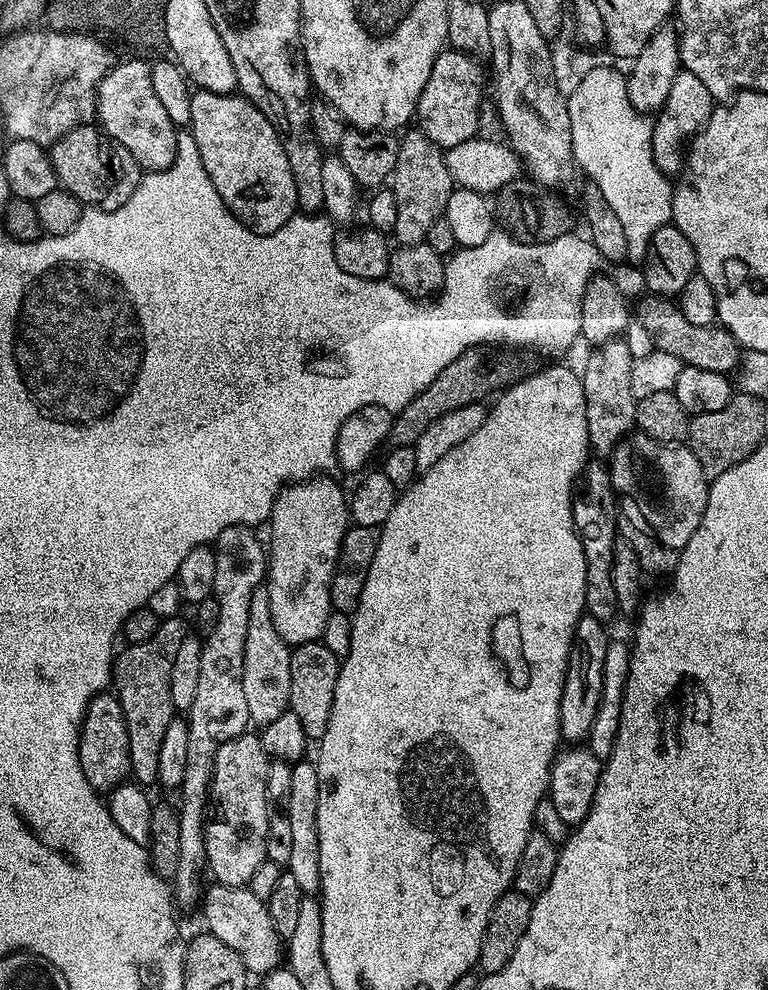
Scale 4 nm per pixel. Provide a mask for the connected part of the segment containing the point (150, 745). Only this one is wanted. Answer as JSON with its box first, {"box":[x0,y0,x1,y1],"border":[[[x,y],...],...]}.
{"box":[114,616,190,786],"border":[[[171,616],[168,620],[161,620],[154,638],[146,638],[146,642],[128,644],[125,652],[121,651],[114,660],[114,692],[120,697],[122,714],[126,722],[126,730],[130,738],[130,776],[136,784],[141,786],[155,785],[158,776],[158,754],[165,737],[166,726],[174,717],[172,699],[170,698],[170,670],[174,658],[178,654],[178,646],[182,646],[184,639],[190,634],[190,628],[180,616]]]}

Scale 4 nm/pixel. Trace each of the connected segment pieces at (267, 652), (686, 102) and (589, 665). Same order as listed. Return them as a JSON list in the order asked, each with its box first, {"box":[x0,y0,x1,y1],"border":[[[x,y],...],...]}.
[{"box":[242,590,290,727],"border":[[[258,590],[250,602],[242,676],[242,690],[245,691],[248,719],[253,725],[264,727],[279,715],[289,711],[290,656],[290,646],[274,629],[267,593]]]},{"box":[652,71,714,178],"border":[[[681,71],[670,86],[670,94],[666,94],[666,102],[660,108],[652,127],[652,144],[654,160],[657,168],[669,178],[679,177],[686,163],[685,149],[697,134],[704,129],[704,123],[710,118],[714,101],[710,90],[702,86],[695,74]]]},{"box":[560,614,610,742],"border":[[[585,614],[574,630],[560,703],[560,734],[568,742],[587,741],[588,731],[594,726],[598,714],[598,702],[602,698],[602,666],[606,662],[610,639],[610,633],[604,628],[607,628],[605,621]]]}]

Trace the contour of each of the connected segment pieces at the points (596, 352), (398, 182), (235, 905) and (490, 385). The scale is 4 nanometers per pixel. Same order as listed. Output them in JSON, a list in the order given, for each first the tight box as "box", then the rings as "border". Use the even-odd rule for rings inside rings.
[{"box":[580,338,637,458],"border":[[[622,338],[608,340],[593,349],[580,376],[586,398],[588,442],[591,451],[597,457],[608,458],[615,448],[621,447],[625,437],[636,428],[637,400],[630,390],[630,370],[633,359],[630,350],[626,350],[626,342]]]},{"box":[390,130,454,245],"border":[[[413,130],[408,137],[400,140],[400,149],[398,150],[398,162],[394,166],[390,177],[390,187],[394,198],[398,202],[398,218],[394,229],[394,236],[400,239],[401,245],[405,244],[423,244],[430,226],[443,217],[446,210],[446,202],[450,198],[454,187],[452,175],[444,161],[444,152],[430,138],[424,136],[419,130]]]},{"box":[202,882,286,974],"border":[[[215,882],[209,885],[209,888],[207,885],[202,892],[204,920],[208,923],[207,931],[222,938],[222,942],[226,942],[226,946],[230,946],[230,950],[234,950],[234,954],[242,958],[249,973],[263,974],[281,967],[286,956],[286,944],[278,930],[274,930],[274,922],[270,922],[267,903],[254,898],[254,894],[247,886],[235,888]]]},{"box":[387,346,526,448],"border":[[[477,346],[467,348],[461,356],[454,358],[454,362],[450,362],[450,366],[446,366],[446,370],[442,370],[442,374],[438,374],[438,378],[434,378],[434,382],[430,382],[430,386],[422,390],[422,394],[415,396],[402,411],[395,413],[387,443],[392,448],[415,445],[417,438],[426,430],[426,426],[442,418],[442,414],[458,410],[458,406],[483,401],[485,399],[483,396],[490,395],[492,391],[495,393],[497,390],[511,388],[524,379],[526,369],[523,362],[516,357],[519,355],[508,350],[493,351],[496,352],[493,356],[488,352],[491,351]]]}]

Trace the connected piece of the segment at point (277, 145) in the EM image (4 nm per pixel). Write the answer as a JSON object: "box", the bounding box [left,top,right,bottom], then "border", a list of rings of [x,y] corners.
{"box":[190,92,298,232],"border":[[[192,92],[190,131],[224,204],[253,232],[273,232],[297,215],[298,190],[276,128],[243,94]]]}

